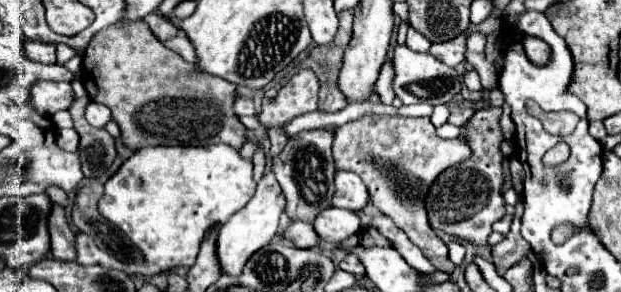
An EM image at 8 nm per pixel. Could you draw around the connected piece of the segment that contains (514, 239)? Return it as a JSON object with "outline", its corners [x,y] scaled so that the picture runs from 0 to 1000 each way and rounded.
{"outline":[[[831,733],[824,753],[824,788],[815,801],[815,815],[805,836],[792,842],[792,877],[802,938],[812,938],[834,890],[847,884],[850,863],[853,863],[853,836],[847,836],[847,822],[841,822],[837,808],[837,733]]]}

